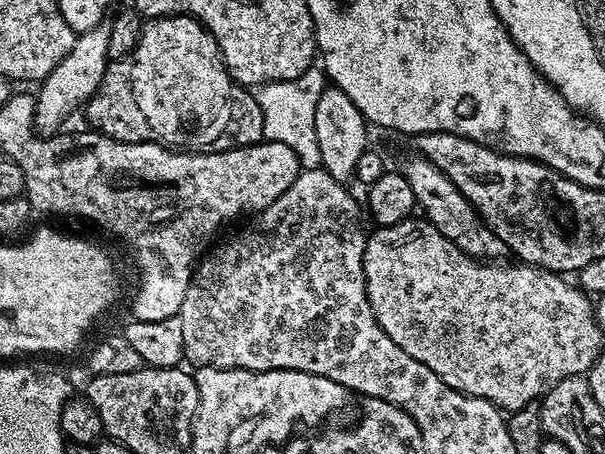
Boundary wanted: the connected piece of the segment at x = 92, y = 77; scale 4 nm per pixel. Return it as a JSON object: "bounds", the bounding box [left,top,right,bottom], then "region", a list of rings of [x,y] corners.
{"bounds":[34,23,109,138],"region":[[[106,23],[98,24],[93,30],[80,32],[76,35],[75,44],[61,58],[61,62],[38,85],[35,97],[34,130],[46,138],[56,135],[63,124],[63,119],[74,108],[82,109],[87,101],[98,90],[102,75],[108,66],[107,51],[109,50],[109,27]]]}

